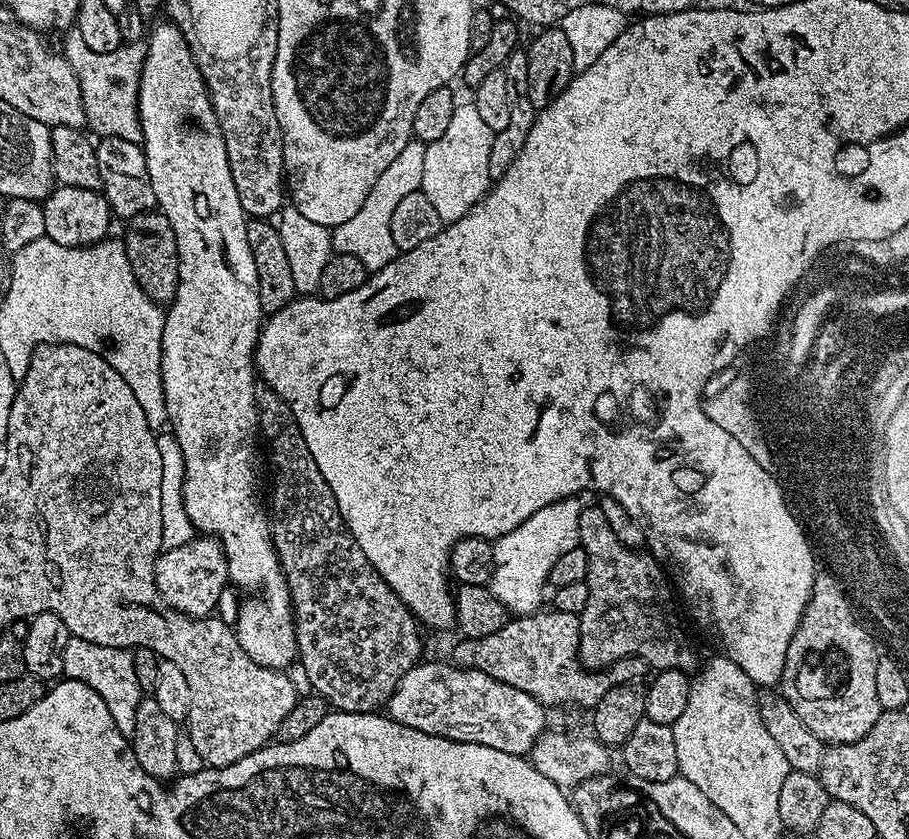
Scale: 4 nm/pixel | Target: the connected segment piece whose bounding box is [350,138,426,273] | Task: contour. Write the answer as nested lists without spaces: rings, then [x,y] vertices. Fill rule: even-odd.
[[[415,138],[409,140],[406,146],[402,146],[402,154],[398,154],[398,158],[394,158],[394,162],[390,162],[390,166],[386,166],[386,170],[382,170],[382,174],[378,178],[378,182],[374,182],[374,186],[370,190],[370,194],[366,194],[366,198],[362,202],[362,209],[358,210],[360,216],[354,214],[354,218],[350,218],[352,224],[356,224],[356,228],[360,228],[360,248],[356,248],[354,258],[358,258],[358,262],[362,262],[362,266],[368,267],[369,273],[378,271],[376,264],[386,266],[384,260],[389,263],[388,256],[395,258],[392,252],[394,242],[394,234],[388,236],[390,230],[390,220],[388,216],[394,218],[392,208],[398,207],[398,202],[402,202],[402,198],[406,198],[406,194],[414,194],[420,191],[420,183],[422,182],[422,168],[426,162],[426,144],[423,140]]]

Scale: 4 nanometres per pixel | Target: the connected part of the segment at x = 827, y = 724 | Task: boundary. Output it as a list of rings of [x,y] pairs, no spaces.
[[[817,575],[812,581],[812,590],[808,594],[808,605],[800,624],[793,632],[784,658],[784,669],[778,685],[783,699],[802,718],[804,725],[822,742],[851,742],[864,735],[872,723],[879,718],[882,707],[876,701],[878,686],[874,686],[874,647],[869,644],[868,636],[853,624],[852,615],[844,598],[847,595],[845,585],[835,575]]]

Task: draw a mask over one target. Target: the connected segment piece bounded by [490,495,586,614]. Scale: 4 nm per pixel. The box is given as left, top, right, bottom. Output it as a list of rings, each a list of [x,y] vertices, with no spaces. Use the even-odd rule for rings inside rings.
[[[583,495],[567,496],[564,500],[554,502],[518,525],[510,534],[500,537],[492,544],[494,567],[490,591],[497,596],[513,613],[531,614],[537,611],[540,591],[552,572],[552,567],[567,552],[577,551],[580,535],[578,518],[586,507]]]

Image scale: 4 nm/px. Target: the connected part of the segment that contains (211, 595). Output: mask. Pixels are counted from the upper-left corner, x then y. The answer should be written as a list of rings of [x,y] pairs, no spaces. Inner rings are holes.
[[[194,538],[186,546],[165,549],[157,557],[155,584],[167,607],[192,619],[205,619],[218,604],[228,579],[228,561],[212,538]]]

